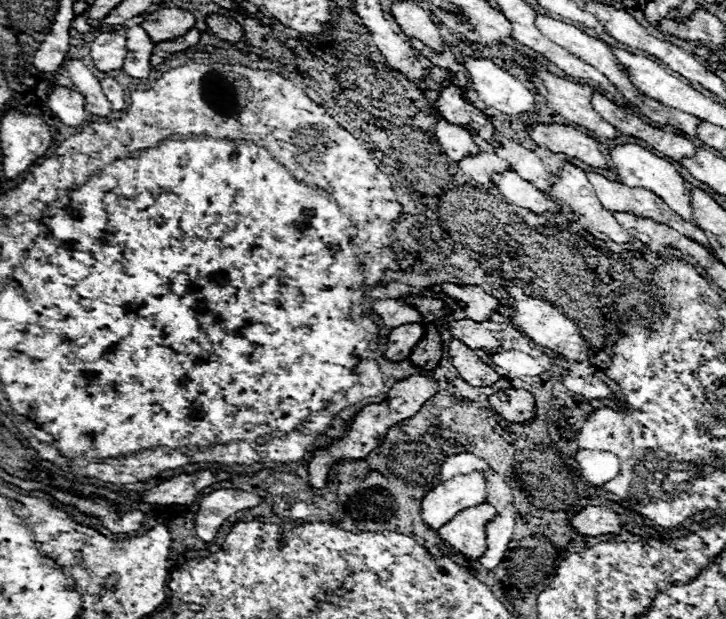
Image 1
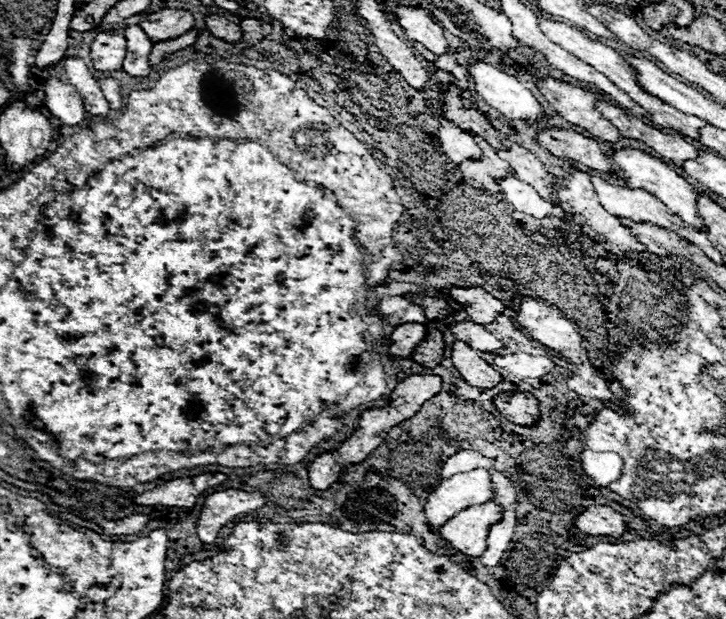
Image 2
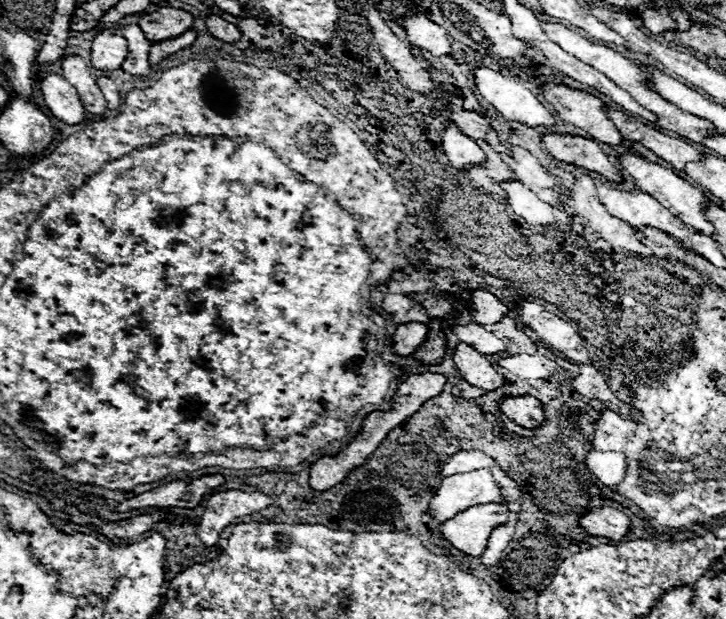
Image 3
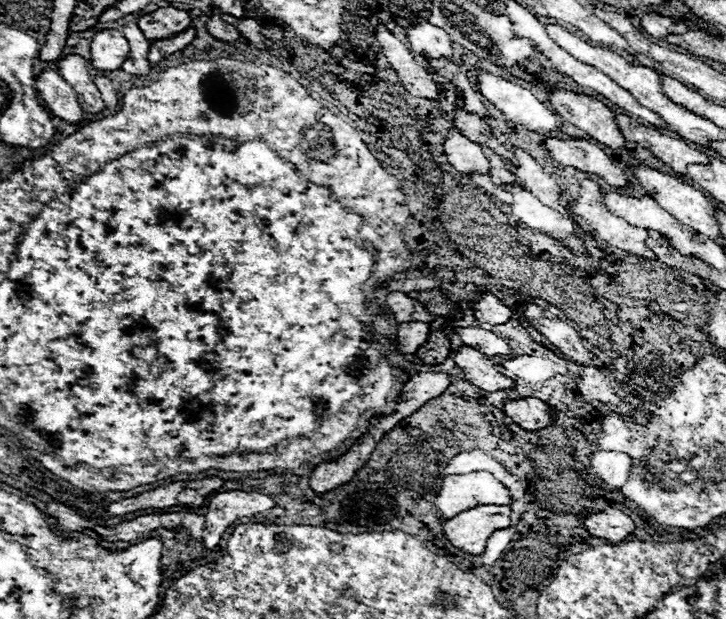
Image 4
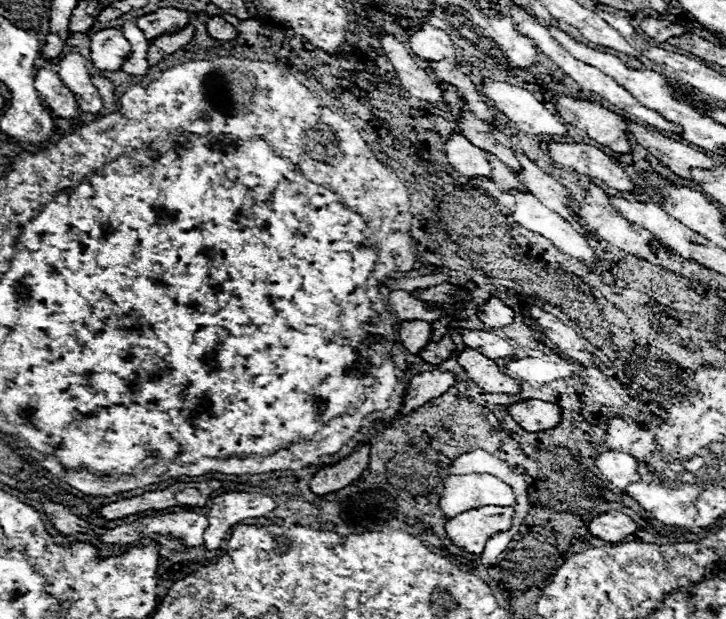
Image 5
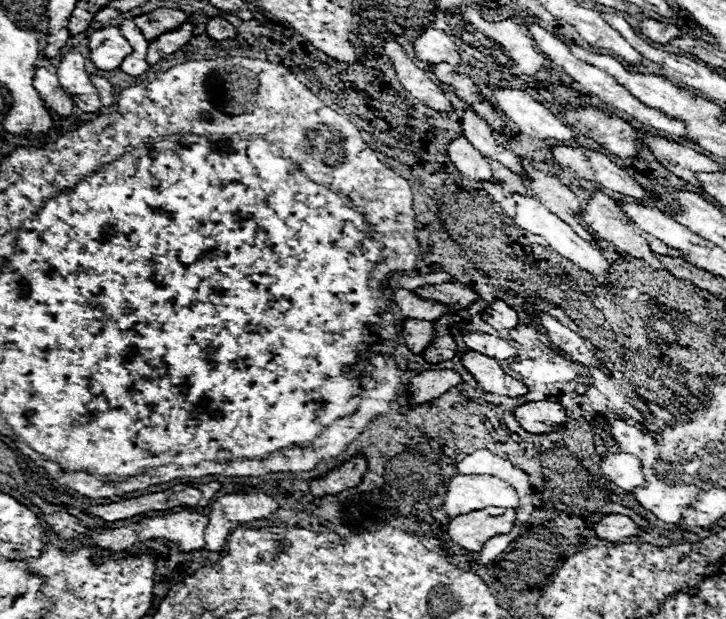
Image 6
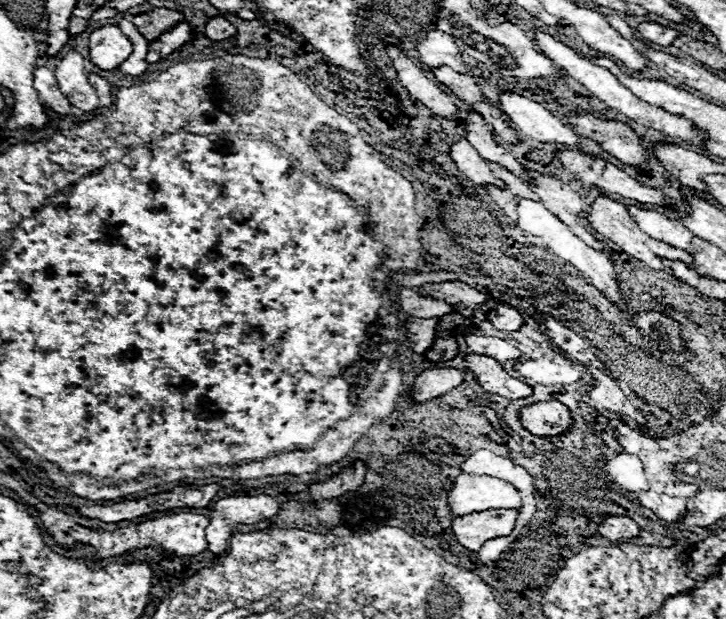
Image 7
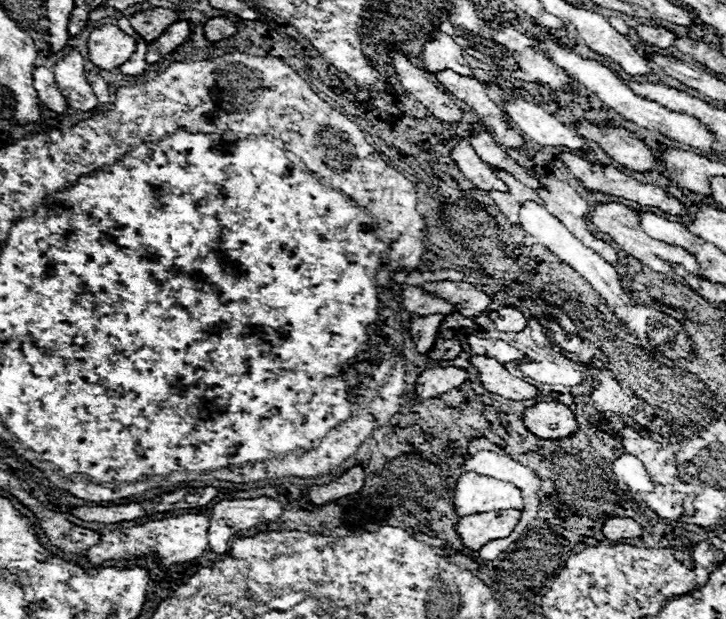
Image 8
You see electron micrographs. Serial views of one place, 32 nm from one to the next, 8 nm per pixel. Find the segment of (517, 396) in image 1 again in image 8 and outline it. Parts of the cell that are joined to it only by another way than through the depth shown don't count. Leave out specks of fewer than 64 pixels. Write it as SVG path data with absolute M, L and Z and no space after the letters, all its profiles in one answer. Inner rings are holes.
M556 400L528 406L522 422L538 438L566 438L578 428L572 410Z

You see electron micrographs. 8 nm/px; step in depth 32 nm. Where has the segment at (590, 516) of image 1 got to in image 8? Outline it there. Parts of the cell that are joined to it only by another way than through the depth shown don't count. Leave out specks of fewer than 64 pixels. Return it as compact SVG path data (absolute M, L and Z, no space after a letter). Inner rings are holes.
M610 516L604 522L604 526L602 526L602 534L608 540L616 542L620 538L638 538L638 536L642 536L642 528L632 518L626 518L626 516Z

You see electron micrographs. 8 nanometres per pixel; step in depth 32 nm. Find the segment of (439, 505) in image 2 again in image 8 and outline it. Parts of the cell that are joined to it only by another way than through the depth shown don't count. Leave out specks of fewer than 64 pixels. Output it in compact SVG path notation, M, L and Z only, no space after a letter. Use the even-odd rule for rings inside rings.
M466 472L458 478L452 494L452 504L456 514L460 516L488 510L524 508L522 494L514 484L496 480L492 476L480 476L474 472Z

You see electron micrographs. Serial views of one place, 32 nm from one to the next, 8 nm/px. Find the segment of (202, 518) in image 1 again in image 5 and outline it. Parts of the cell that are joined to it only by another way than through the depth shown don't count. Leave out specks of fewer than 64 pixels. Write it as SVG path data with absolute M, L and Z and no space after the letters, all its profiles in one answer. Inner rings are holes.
M226 492L212 498L210 512L206 514L208 528L204 530L204 546L208 550L218 550L224 536L232 526L236 526L236 522L244 518L264 516L274 508L276 502L270 496L258 492Z

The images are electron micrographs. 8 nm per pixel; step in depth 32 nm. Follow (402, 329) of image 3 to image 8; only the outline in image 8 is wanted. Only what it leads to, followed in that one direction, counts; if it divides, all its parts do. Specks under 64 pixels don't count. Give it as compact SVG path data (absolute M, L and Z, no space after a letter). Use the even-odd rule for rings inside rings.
M440 314L434 316L414 316L410 320L410 336L420 354L428 354L432 350L432 344L436 342L438 336L438 324L442 322Z

